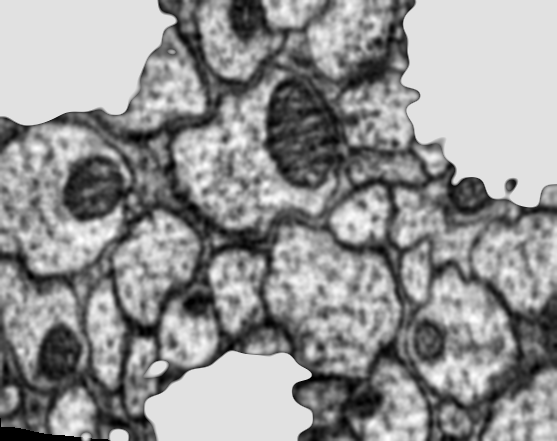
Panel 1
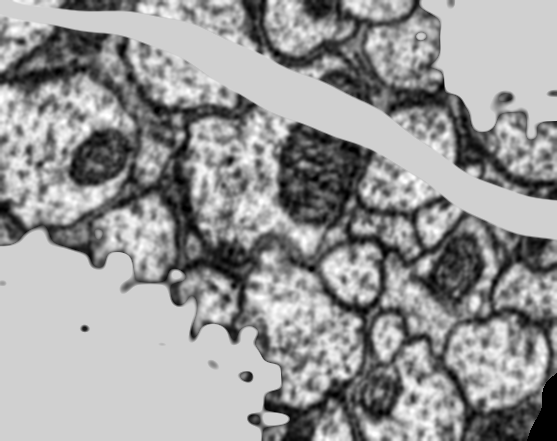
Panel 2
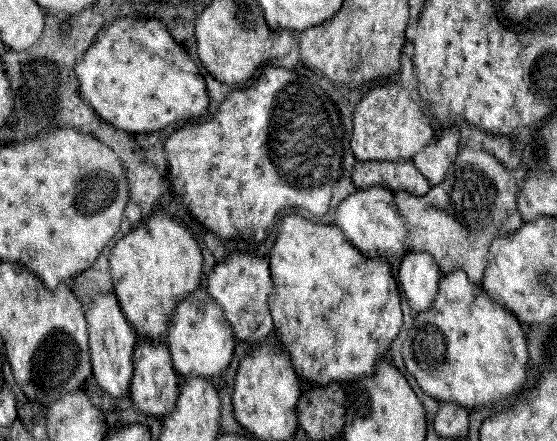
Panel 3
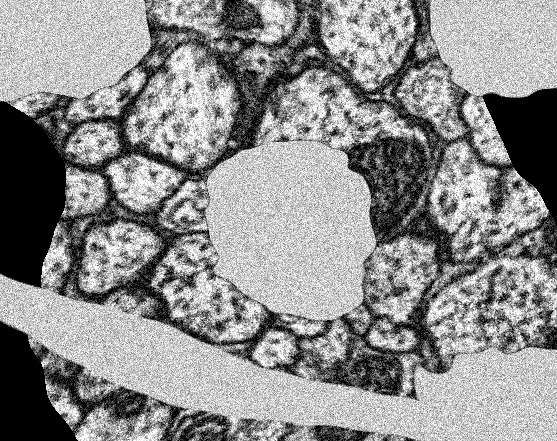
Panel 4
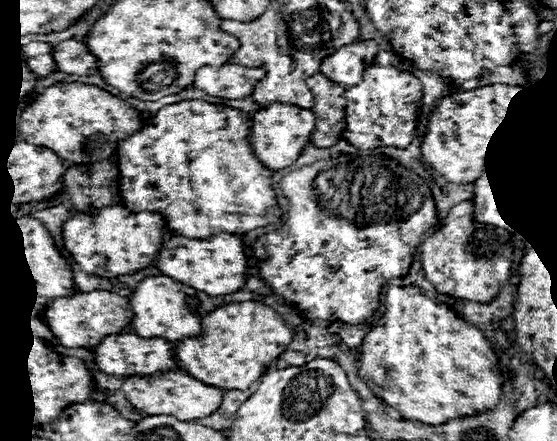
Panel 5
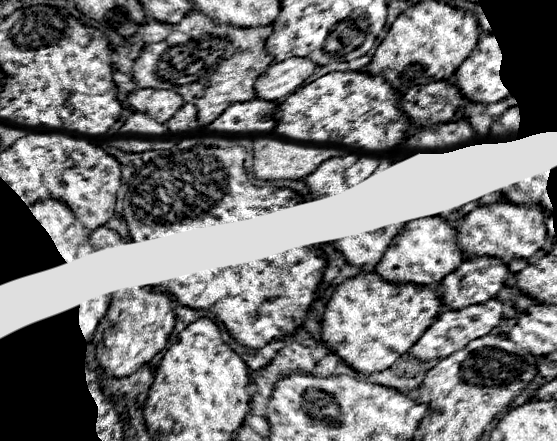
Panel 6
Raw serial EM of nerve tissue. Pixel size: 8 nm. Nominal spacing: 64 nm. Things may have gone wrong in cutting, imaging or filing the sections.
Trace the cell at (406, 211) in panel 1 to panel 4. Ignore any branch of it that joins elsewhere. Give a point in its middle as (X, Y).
(343, 370)

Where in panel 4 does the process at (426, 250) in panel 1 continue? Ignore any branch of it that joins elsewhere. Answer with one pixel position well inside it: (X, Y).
(280, 348)

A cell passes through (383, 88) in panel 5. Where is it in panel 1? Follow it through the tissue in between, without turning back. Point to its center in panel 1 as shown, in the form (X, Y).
(381, 113)

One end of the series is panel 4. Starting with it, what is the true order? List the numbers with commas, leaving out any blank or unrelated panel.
4, 6, 3, 2, 5, 1

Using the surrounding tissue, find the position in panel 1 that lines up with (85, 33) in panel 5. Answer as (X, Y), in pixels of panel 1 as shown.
(478, 412)

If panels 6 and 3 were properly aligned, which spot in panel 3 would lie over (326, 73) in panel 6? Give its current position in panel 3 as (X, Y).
(404, 322)

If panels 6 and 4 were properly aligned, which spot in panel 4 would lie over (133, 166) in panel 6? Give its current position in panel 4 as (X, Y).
(416, 208)

